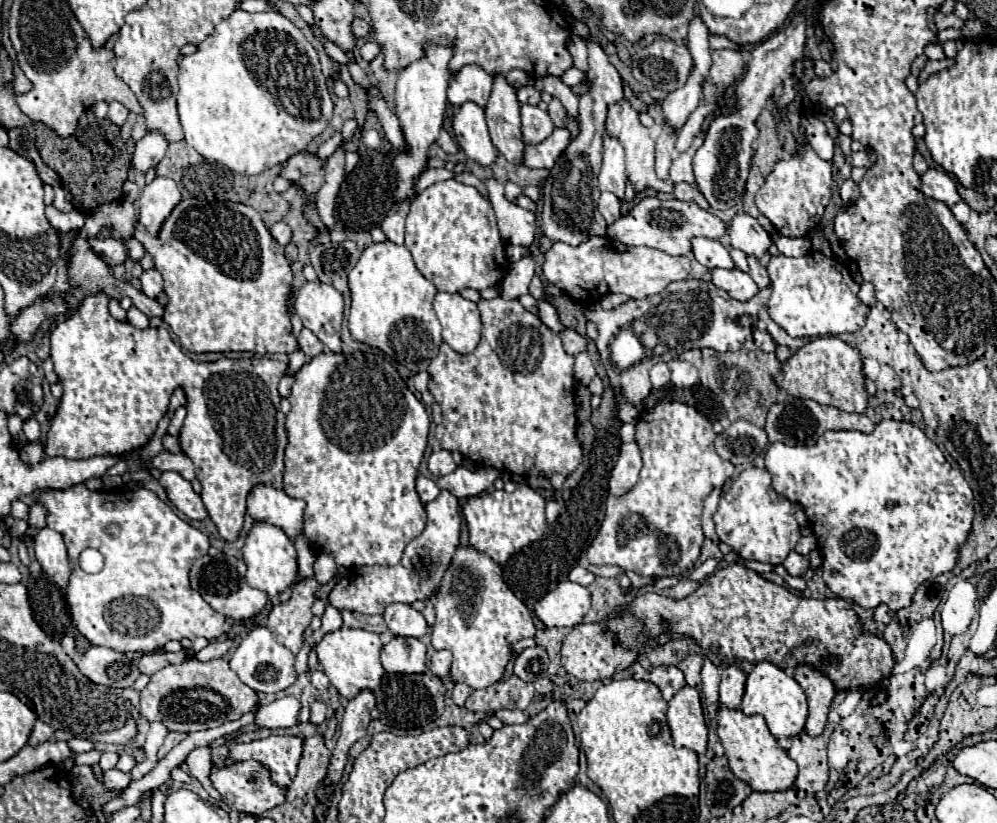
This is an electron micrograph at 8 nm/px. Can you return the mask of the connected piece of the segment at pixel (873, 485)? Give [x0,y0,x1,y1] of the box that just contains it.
[765,421,973,611]

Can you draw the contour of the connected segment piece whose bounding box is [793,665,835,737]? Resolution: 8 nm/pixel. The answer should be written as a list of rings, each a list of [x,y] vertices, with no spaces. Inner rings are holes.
[[[809,665],[797,667],[793,677],[801,685],[801,689],[805,691],[807,703],[809,703],[809,719],[807,719],[807,725],[805,725],[805,733],[817,737],[825,729],[829,705],[835,697],[835,687],[823,673],[815,671]]]

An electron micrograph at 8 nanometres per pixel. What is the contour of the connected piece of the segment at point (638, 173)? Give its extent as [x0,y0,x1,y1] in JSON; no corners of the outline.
[605,101,673,193]

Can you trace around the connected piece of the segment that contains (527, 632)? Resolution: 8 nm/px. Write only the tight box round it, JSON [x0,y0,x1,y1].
[431,545,537,689]

